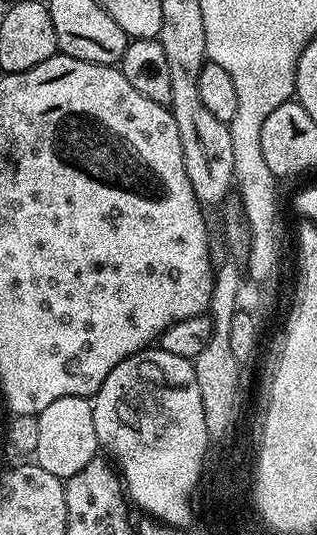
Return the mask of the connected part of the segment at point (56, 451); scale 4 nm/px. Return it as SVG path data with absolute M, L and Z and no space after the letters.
M89 398L57 399L46 407L46 411L38 414L38 447L34 461L42 467L42 471L50 471L50 475L61 479L78 475L86 463L97 457L99 449L100 440L94 431L94 411Z

